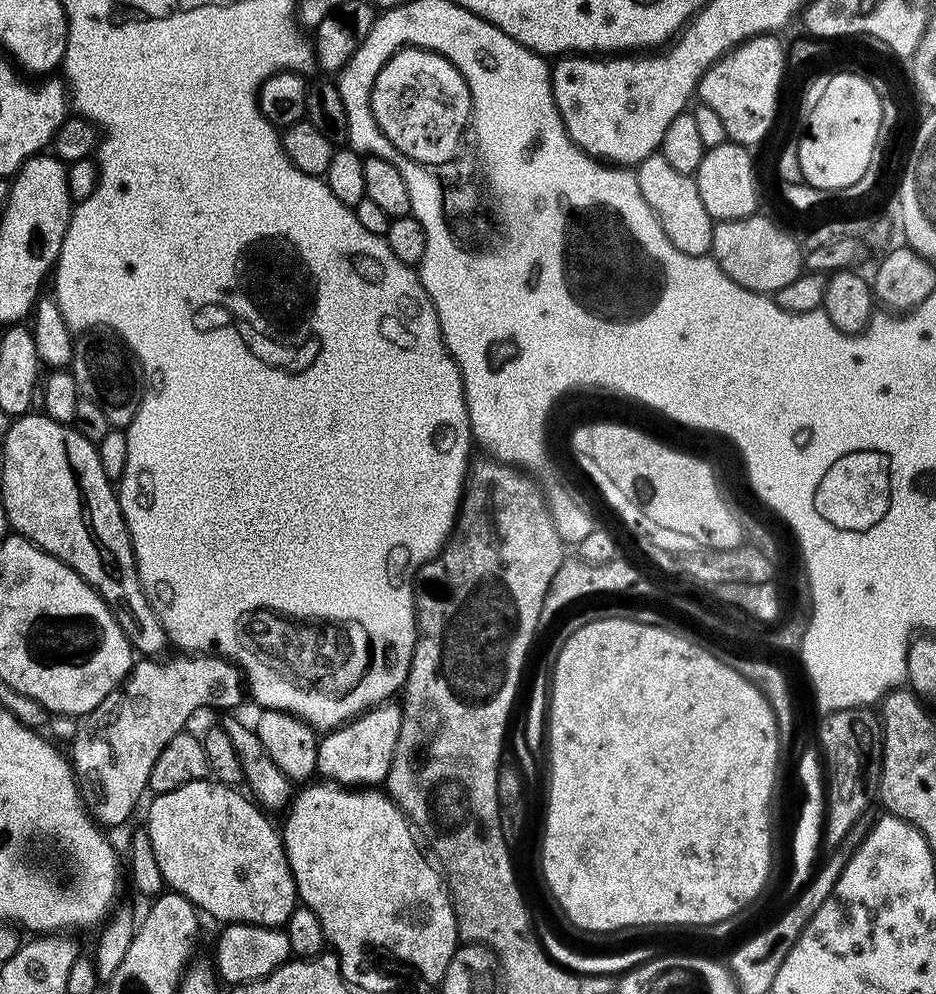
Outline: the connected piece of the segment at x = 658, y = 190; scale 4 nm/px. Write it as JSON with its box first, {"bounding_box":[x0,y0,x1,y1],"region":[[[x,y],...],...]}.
{"bounding_box":[635,154,712,256],"region":[[[659,154],[648,156],[635,165],[638,190],[642,190],[642,198],[646,198],[646,206],[654,210],[666,238],[682,250],[682,254],[706,256],[712,251],[712,215],[702,206],[702,194],[698,194],[698,186],[692,176],[678,174],[670,162]]]}

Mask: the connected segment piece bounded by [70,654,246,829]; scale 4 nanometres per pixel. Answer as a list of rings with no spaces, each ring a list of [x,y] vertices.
[[[176,654],[180,656],[172,656],[169,660],[165,658],[140,658],[133,663],[131,672],[128,673],[123,684],[116,691],[108,695],[104,703],[98,705],[94,711],[88,713],[79,721],[76,729],[76,735],[70,741],[70,763],[76,773],[76,778],[80,786],[80,795],[92,817],[97,824],[105,829],[116,828],[119,824],[124,824],[132,816],[132,811],[136,808],[136,803],[140,800],[140,795],[148,792],[148,779],[150,778],[150,770],[154,770],[154,762],[158,758],[158,754],[162,754],[162,750],[166,746],[166,742],[170,742],[170,738],[174,738],[180,732],[185,731],[189,727],[188,719],[195,714],[199,708],[228,708],[224,710],[236,710],[243,700],[246,700],[246,684],[242,679],[242,672],[239,667],[231,659],[225,658],[220,654]]]

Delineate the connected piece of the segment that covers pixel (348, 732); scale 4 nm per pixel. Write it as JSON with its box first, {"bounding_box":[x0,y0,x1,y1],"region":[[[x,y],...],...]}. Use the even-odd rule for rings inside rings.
{"bounding_box":[317,702,404,788],"region":[[[382,702],[353,717],[347,724],[327,731],[319,739],[317,773],[327,781],[347,788],[377,787],[385,783],[393,755],[402,740],[402,718],[404,712],[399,703]]]}

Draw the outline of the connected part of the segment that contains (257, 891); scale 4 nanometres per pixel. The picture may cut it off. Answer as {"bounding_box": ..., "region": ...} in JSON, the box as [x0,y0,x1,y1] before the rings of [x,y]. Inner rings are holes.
{"bounding_box":[146,778,298,928],"region":[[[205,778],[178,786],[178,790],[170,790],[161,796],[153,795],[146,827],[150,844],[154,846],[154,858],[158,858],[158,870],[162,870],[165,885],[171,891],[182,893],[205,917],[213,916],[224,924],[280,928],[287,924],[298,907],[296,880],[284,853],[284,842],[277,825],[275,828],[267,820],[269,817],[241,792],[221,784],[219,780]]]}

